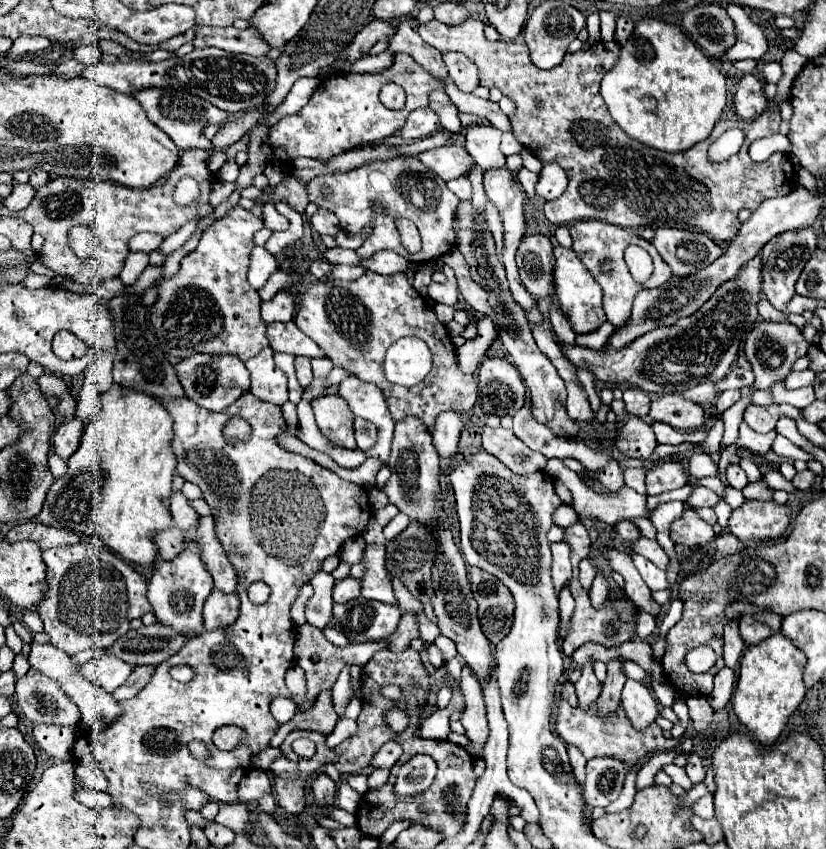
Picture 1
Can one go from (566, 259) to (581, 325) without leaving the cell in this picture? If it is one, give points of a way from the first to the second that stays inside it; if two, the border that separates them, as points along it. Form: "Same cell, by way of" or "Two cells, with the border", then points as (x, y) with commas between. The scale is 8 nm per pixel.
Same cell, by way of (571, 292)

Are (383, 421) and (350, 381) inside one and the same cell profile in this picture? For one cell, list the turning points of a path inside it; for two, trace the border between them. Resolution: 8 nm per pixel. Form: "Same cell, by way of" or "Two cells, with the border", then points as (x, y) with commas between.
Same cell, by way of (361, 409)

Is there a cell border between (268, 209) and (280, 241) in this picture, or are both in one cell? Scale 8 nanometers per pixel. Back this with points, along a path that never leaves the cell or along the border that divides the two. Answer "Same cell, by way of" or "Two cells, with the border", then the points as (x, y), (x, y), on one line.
Two cells, with the border (273, 232), (285, 231), (287, 230), (287, 228), (289, 228), (289, 220), (287, 220), (286, 216), (283, 216), (277, 210), (277, 207), (275, 205)

